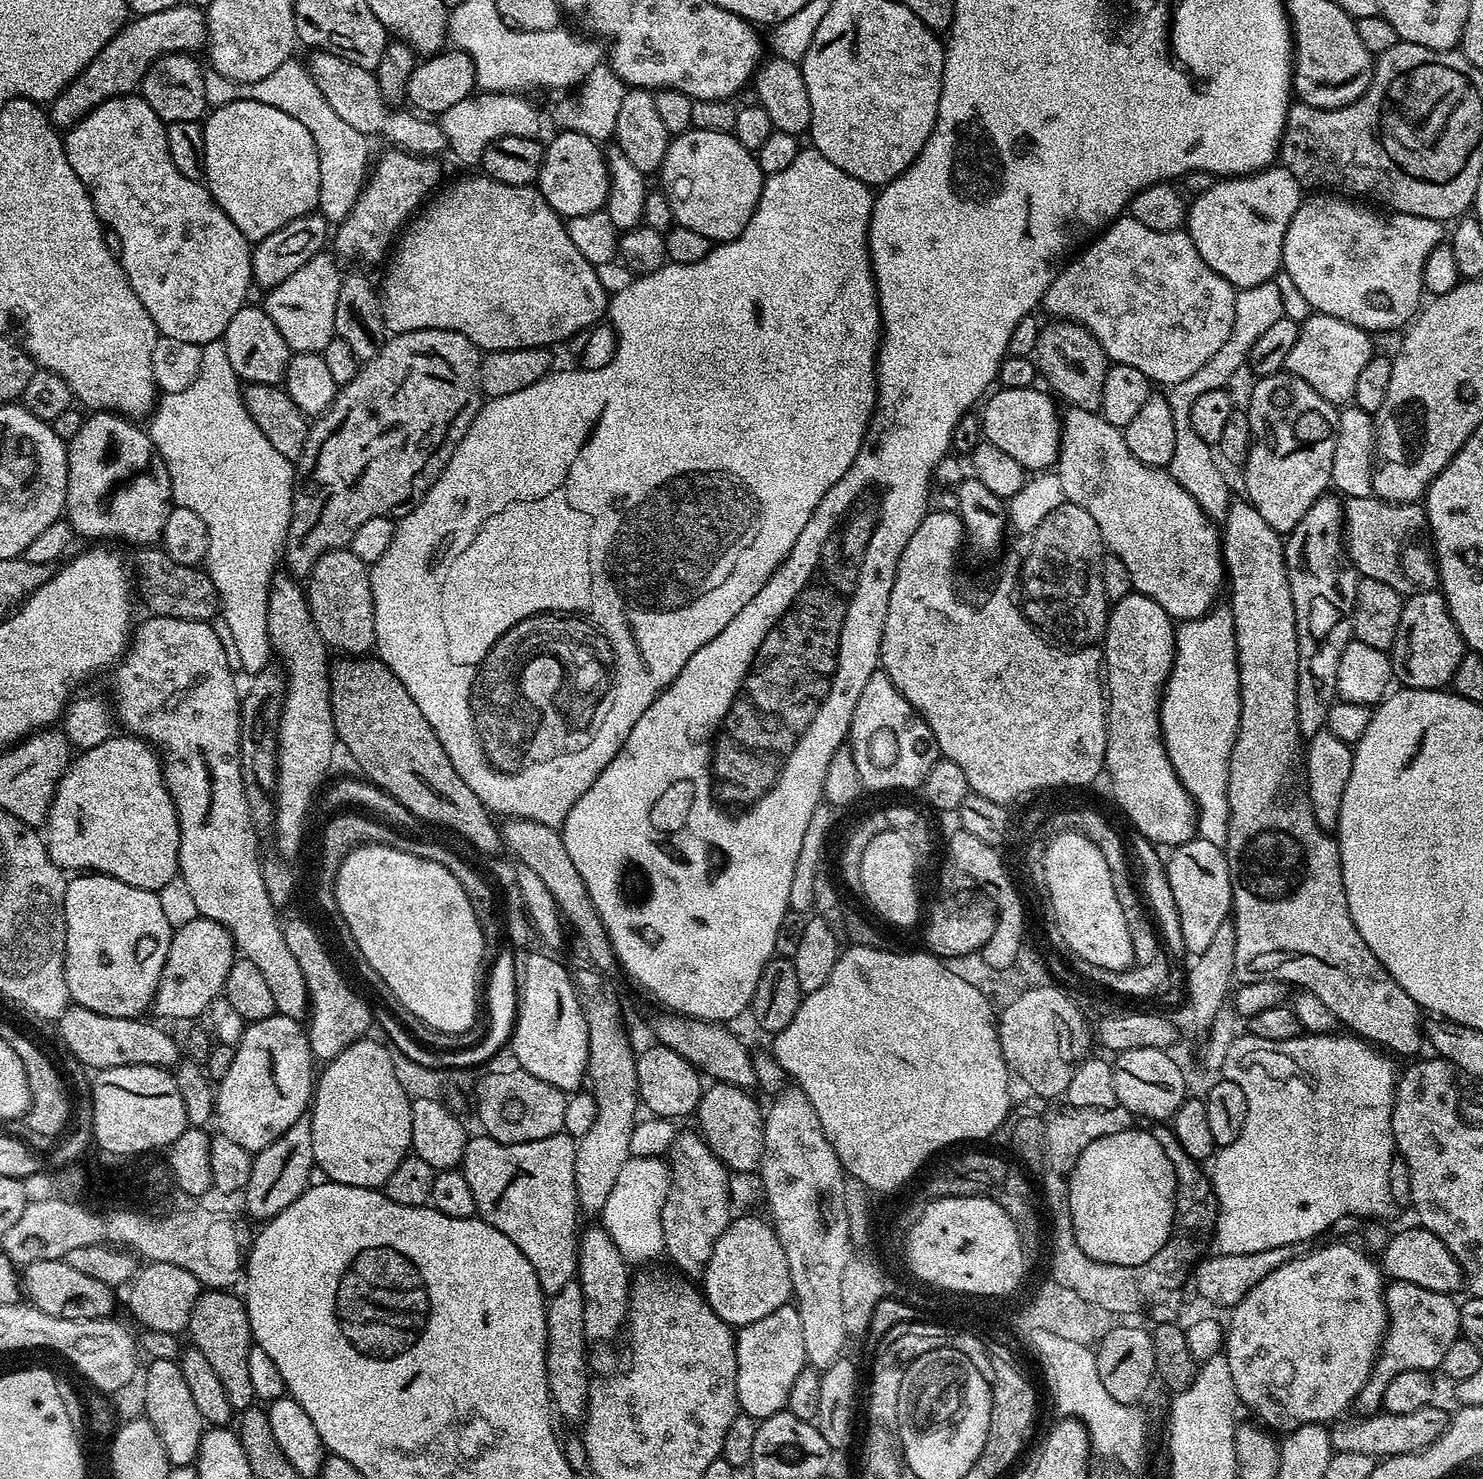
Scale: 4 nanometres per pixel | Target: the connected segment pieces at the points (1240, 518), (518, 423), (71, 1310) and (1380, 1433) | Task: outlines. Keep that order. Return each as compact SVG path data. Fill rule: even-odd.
M1233 499L1231 503L1229 503L1228 512L1222 521L1222 551L1226 565L1226 574L1230 579L1230 588L1232 584L1232 601L1230 601L1230 607L1232 610L1232 621L1236 627L1236 665L1240 671L1240 725L1236 731L1236 741L1232 747L1230 762L1228 763L1228 805L1230 806L1230 822L1228 823L1228 842L1226 845L1228 869L1230 870L1230 878L1232 879L1232 911L1230 913L1230 919L1234 927L1240 924L1240 968L1264 968L1264 972L1268 972L1268 976L1274 977L1275 980L1282 980L1285 982L1292 982L1296 976L1308 976L1308 978L1302 983L1303 987L1307 989L1307 991L1313 992L1313 994L1318 998L1322 998L1322 1002L1326 1002L1328 1009L1336 1015L1337 1021L1339 1021L1343 1027L1344 1024L1348 1027L1345 1029L1347 1029L1349 1033L1355 1034L1359 1036L1361 1040L1369 1041L1373 1045L1383 1046L1389 1053L1397 1052L1400 1056L1412 1056L1408 1058L1416 1058L1421 1055L1420 1044L1422 1048L1422 1009L1420 1005L1414 1002L1414 998L1410 998L1410 994L1406 994L1406 990L1402 990L1402 986L1398 986L1398 982L1394 982L1394 978L1382 966L1382 962L1378 962L1378 958L1374 954L1374 950L1370 950L1370 946L1366 946L1366 942L1363 940L1362 934L1358 934L1358 926L1354 926L1354 918L1350 918L1350 910L1348 909L1348 903L1346 902L1346 886L1342 882L1342 866L1340 865L1340 846L1336 843L1335 835L1333 835L1331 831L1325 830L1322 826L1318 826L1318 822L1312 813L1312 808L1308 803L1306 803L1303 799L1288 800L1287 794L1284 793L1284 783L1291 778L1292 767L1294 767L1295 764L1297 767L1298 753L1302 748L1302 737L1298 730L1298 634L1296 633L1296 611L1294 610L1294 602L1292 601L1292 595L1290 594L1288 567L1284 561L1284 540L1282 539L1281 533L1276 532L1270 526L1270 522L1266 522L1266 518L1262 518L1262 514L1258 514L1258 510L1254 510L1254 506L1248 503L1247 499L1239 499L1240 500Z
M817 148L800 149L794 162L790 162L786 170L778 170L778 174L765 179L758 206L750 222L746 222L746 230L742 230L738 238L717 243L710 250L710 254L702 258L702 262L689 264L667 262L653 272L637 275L626 290L620 290L611 297L607 315L620 316L620 324L618 323L616 328L616 353L606 367L602 370L584 368L579 370L580 372L556 370L543 376L538 382L534 382L534 386L526 386L526 390L518 390L516 396L494 396L487 399L476 416L474 427L466 430L450 462L430 486L428 493L420 499L420 503L412 511L399 517L396 533L386 554L382 554L382 558L378 558L375 564L371 565L368 573L374 598L374 634L376 635L374 652L378 659L396 675L398 682L402 682L402 686L410 690L410 698L418 702L418 710L422 710L426 722L434 726L434 734L438 734L438 742L442 742L442 750L450 754L450 763L453 764L454 770L458 770L462 782L466 782L466 786L470 786L470 790L478 794L478 798L489 812L493 814L501 812L501 817L504 818L533 820L542 822L550 828L559 829L564 823L566 814L570 814L574 802L578 802L578 798L582 798L582 794L586 794L586 790L594 786L602 770L606 770L606 766L614 762L614 754L618 754L626 738L630 738L630 730L634 730L634 722L638 722L638 718L646 714L646 710L655 702L658 694L662 694L674 683L682 666L690 662L694 650L702 650L702 646L706 646L710 638L718 638L718 634L726 630L726 622L731 622L734 614L738 614L738 610L742 610L742 606L746 606L746 602L750 602L750 598L754 598L754 594L758 594L758 590L766 586L768 579L776 573L776 567L790 554L794 542L798 542L798 534L802 534L802 526L810 522L826 490L830 490L830 486L834 486L834 482L838 482L838 478L842 478L842 474L850 470L858 450L864 444L864 435L868 429L868 423L872 420L872 413L876 411L876 353L880 351L882 325L880 306L876 302L876 279L872 277L872 261L868 258L868 227L872 217L873 199L874 192L869 185L858 182L858 178L838 170L838 166L834 166L834 162L830 162L830 158L823 156ZM535 612L581 612L584 620L579 620L576 616L532 616ZM611 684L612 693L608 696L604 717L601 718L600 725L592 736L591 728L596 720L596 711L599 710L600 703L603 702L604 695L607 694ZM528 756L533 756L534 759L540 761L530 765L529 768L524 768L528 764Z
M47 1260L23 1265L22 1292L27 1303L54 1318L74 1318L75 1320L103 1320L111 1317L114 1290L98 1278L86 1278L63 1260Z
M1429 1406L1422 1410L1414 1410L1414 1414L1390 1414L1389 1412L1381 1411L1379 1414L1370 1414L1365 1418L1356 1418L1360 1420L1337 1419L1328 1428L1333 1453L1366 1454L1373 1458L1383 1458L1385 1456L1397 1456L1398 1454L1414 1454L1418 1450L1426 1450L1426 1446L1433 1444L1448 1428L1449 1413L1446 1414L1442 1409L1436 1407Z

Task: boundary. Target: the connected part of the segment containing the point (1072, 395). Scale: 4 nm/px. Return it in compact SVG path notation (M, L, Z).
M1070 320L1045 323L1040 330L1038 346L1034 353L1036 366L1041 377L1048 379L1047 387L1065 405L1081 408L1087 412L1099 412L1102 402L1102 385L1110 367L1102 346L1081 324Z

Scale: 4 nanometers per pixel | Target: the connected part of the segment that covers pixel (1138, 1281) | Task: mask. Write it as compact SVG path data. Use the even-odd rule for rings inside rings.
M1182 1142L1174 1144L1170 1166L1174 1166L1176 1175L1176 1216L1172 1219L1170 1238L1166 1246L1162 1246L1159 1256L1138 1266L1099 1264L1092 1268L1092 1272L1100 1272L1100 1276L1104 1276L1104 1292L1100 1292L1100 1300L1104 1300L1104 1308L1108 1312L1136 1312L1155 1292L1172 1292L1184 1283L1188 1284L1196 1265L1209 1255L1213 1247L1220 1207L1216 1191L1212 1189L1211 1175L1200 1169L1203 1168L1201 1161L1190 1158L1190 1154L1182 1150Z

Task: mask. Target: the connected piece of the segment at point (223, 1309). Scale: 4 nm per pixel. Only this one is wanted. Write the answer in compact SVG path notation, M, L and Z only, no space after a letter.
M204 1290L194 1302L194 1310L190 1310L190 1322L186 1329L191 1347L202 1350L202 1354L210 1362L214 1374L222 1382L222 1390L226 1390L226 1398L230 1398L233 1410L253 1407L256 1395L250 1382L250 1350L254 1347L248 1308L243 1299L232 1290Z

